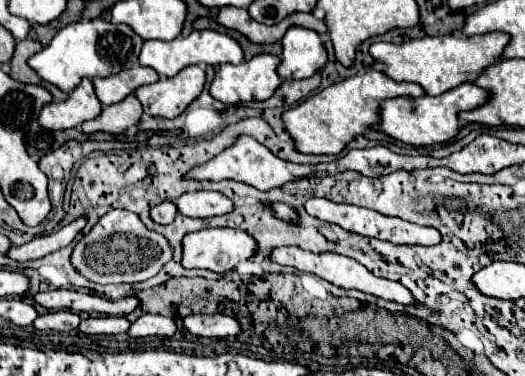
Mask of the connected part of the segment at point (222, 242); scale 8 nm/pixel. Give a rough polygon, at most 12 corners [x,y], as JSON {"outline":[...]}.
{"outline":[[204,228],[182,240],[182,266],[228,272],[250,258],[244,230]]}

